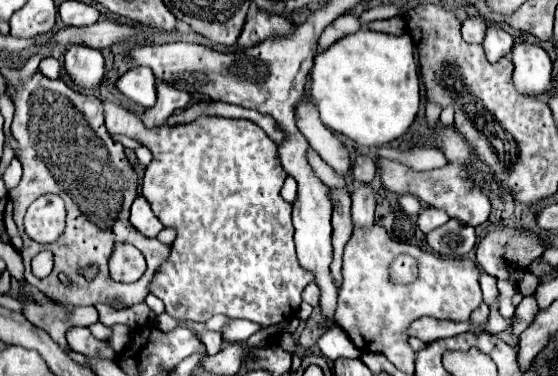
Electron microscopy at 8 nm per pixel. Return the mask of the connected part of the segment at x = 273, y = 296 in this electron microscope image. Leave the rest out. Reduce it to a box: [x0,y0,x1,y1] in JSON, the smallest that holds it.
[102,100,314,328]

